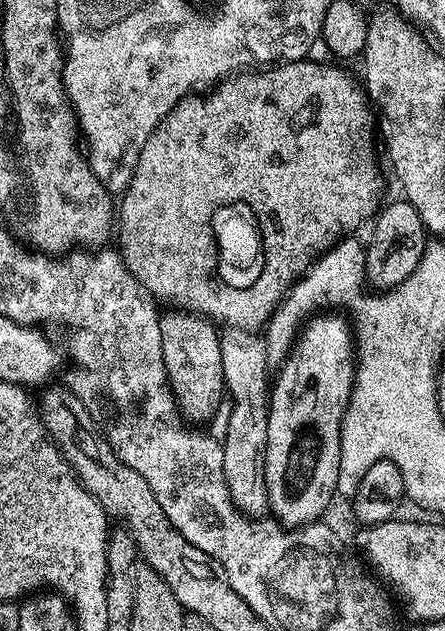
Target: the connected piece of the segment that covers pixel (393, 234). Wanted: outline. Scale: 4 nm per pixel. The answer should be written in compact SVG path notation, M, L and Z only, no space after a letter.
M406 199L398 200L392 205L384 204L380 208L370 226L371 242L368 240L365 245L367 255L365 281L375 291L396 289L402 281L409 279L417 263L421 263L421 255L429 243L429 230L424 225L421 215L417 215L417 211Z

